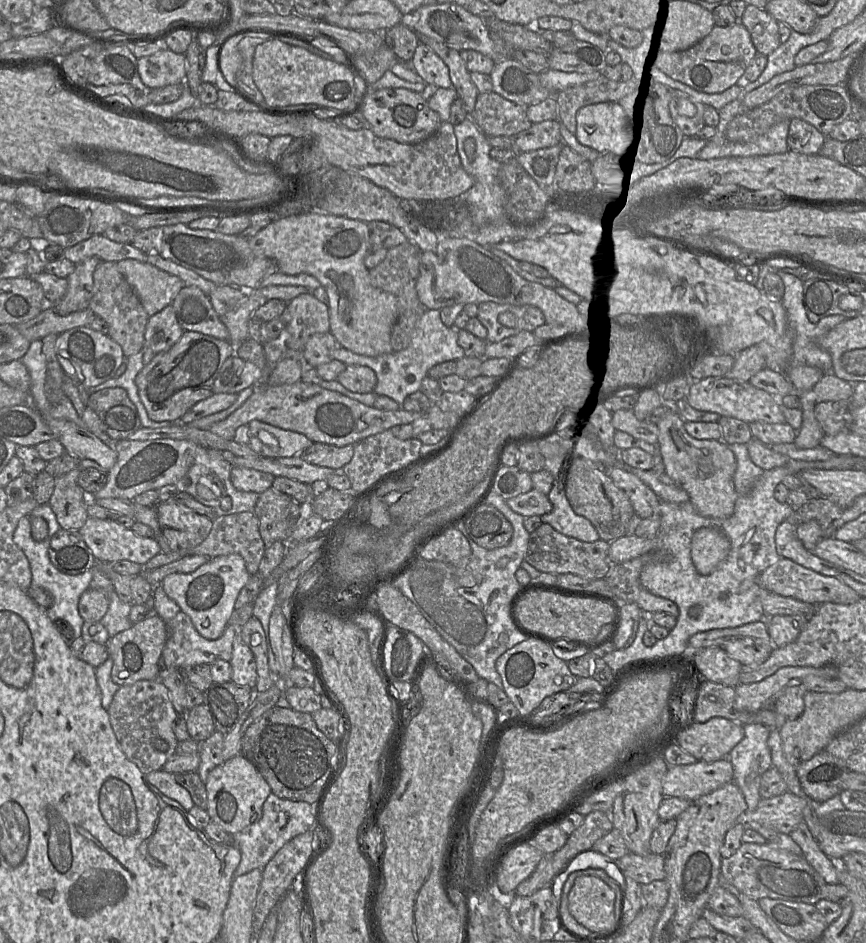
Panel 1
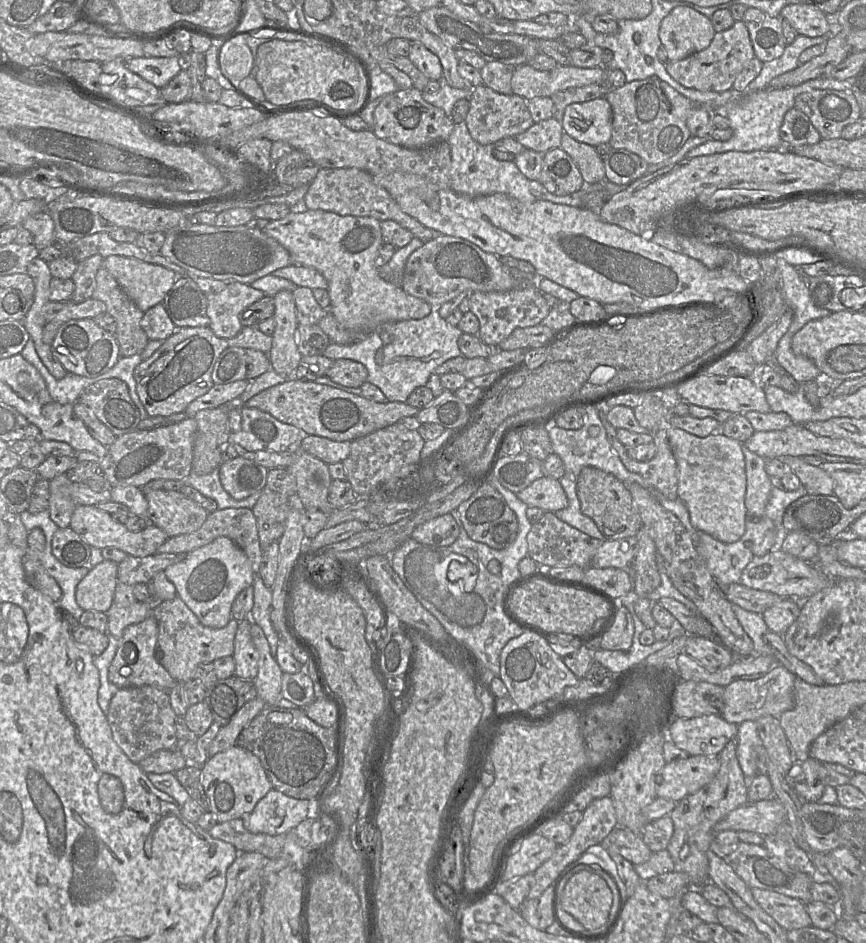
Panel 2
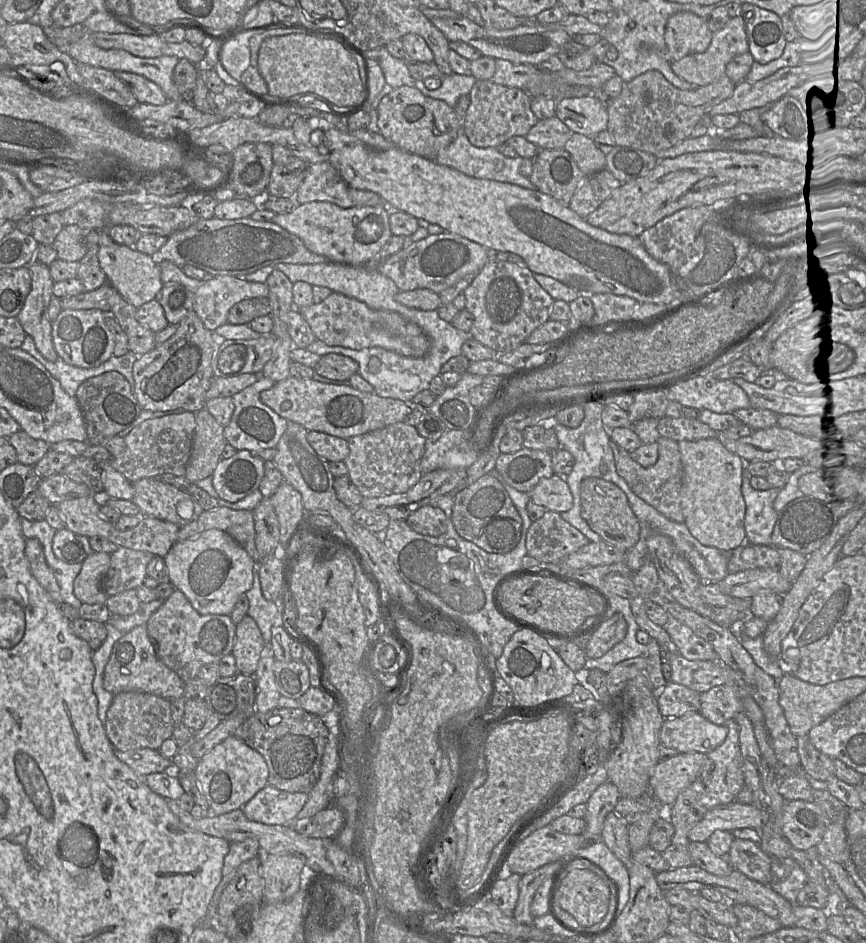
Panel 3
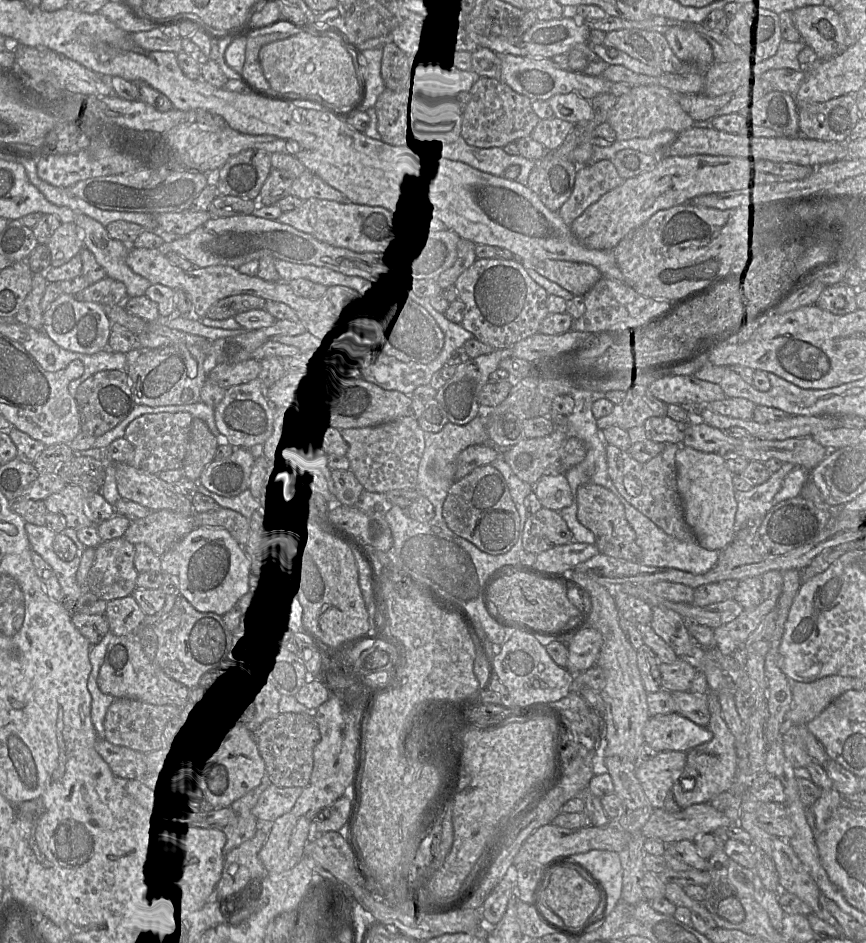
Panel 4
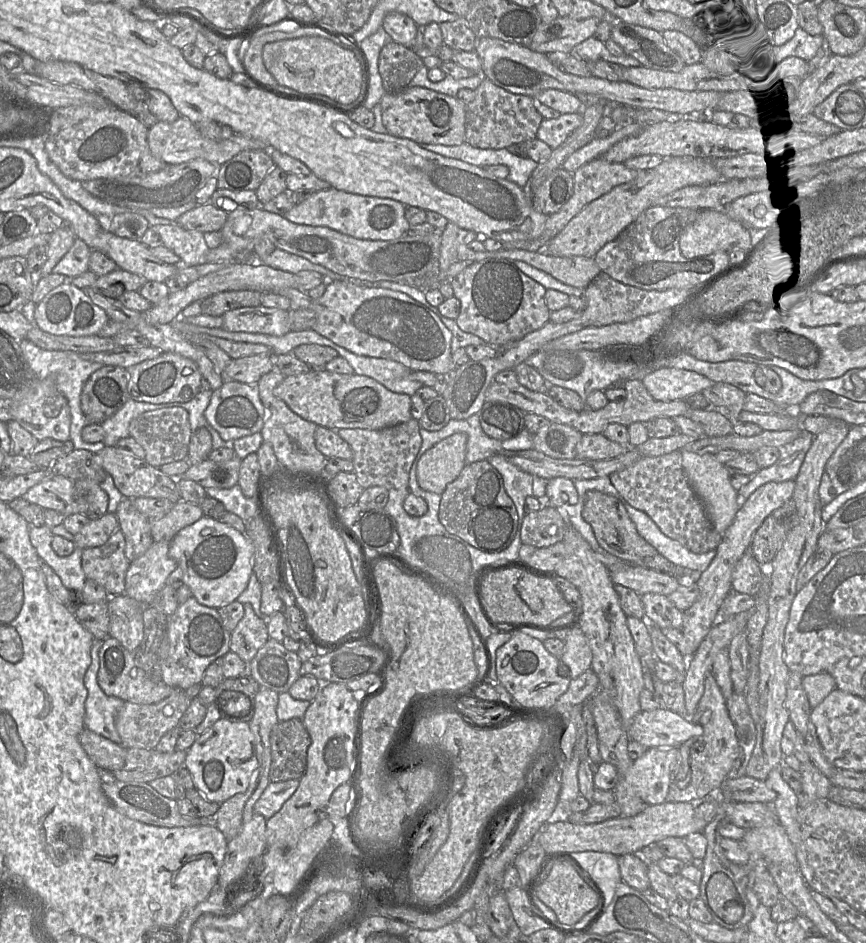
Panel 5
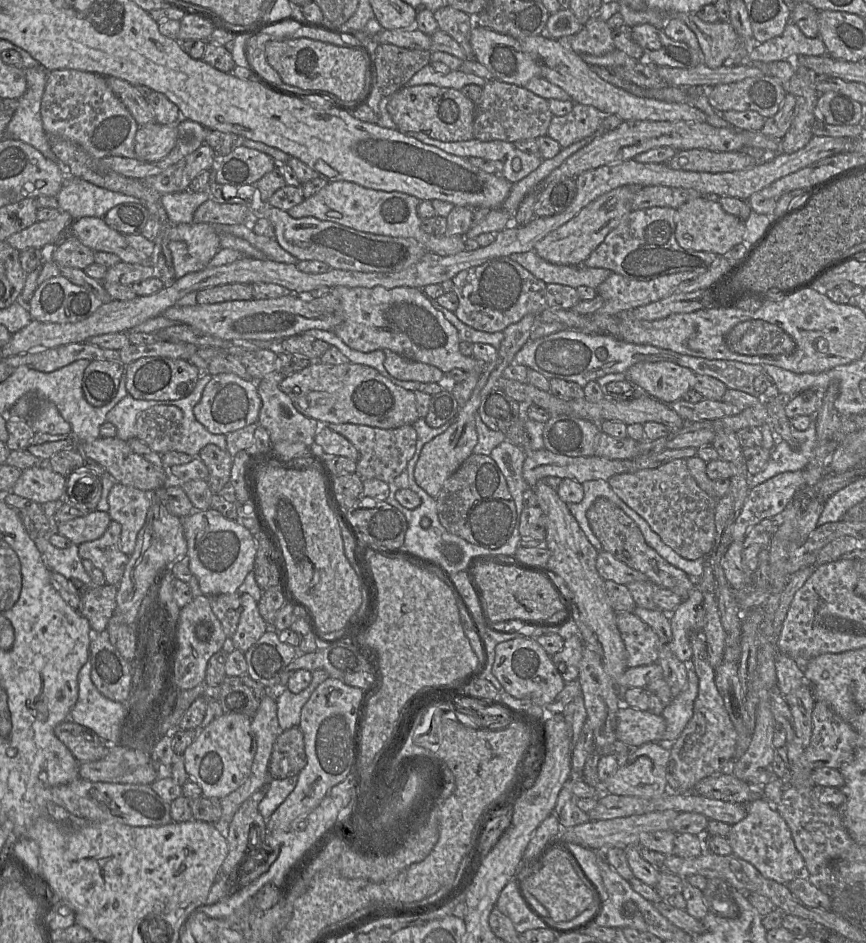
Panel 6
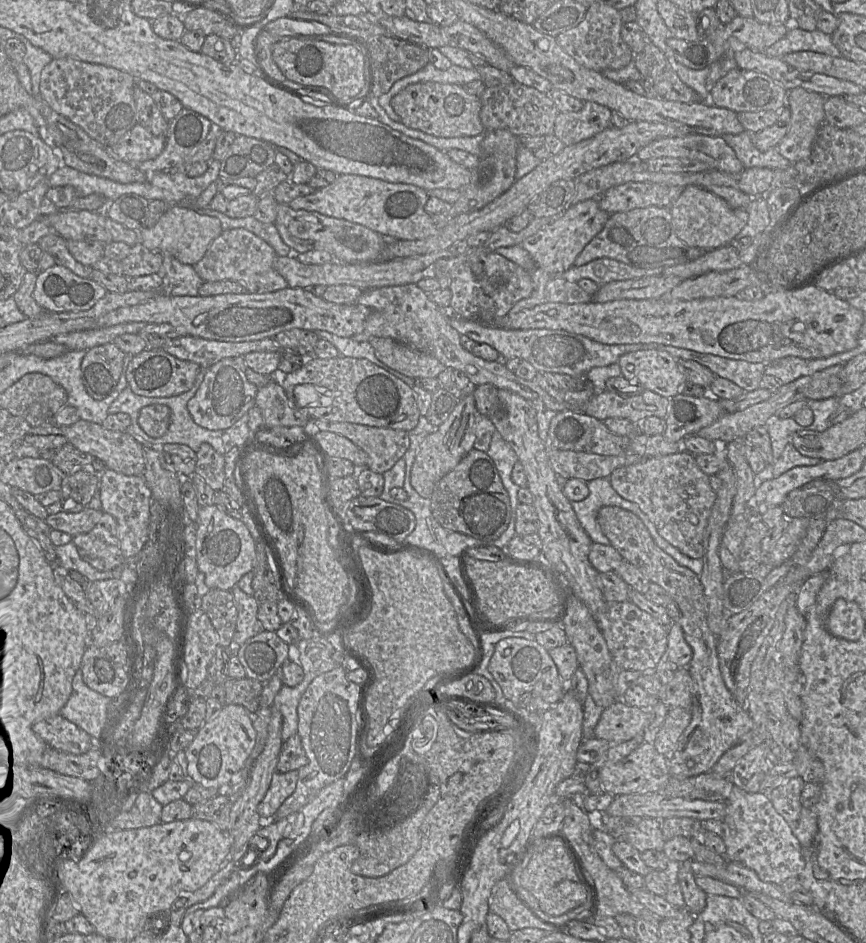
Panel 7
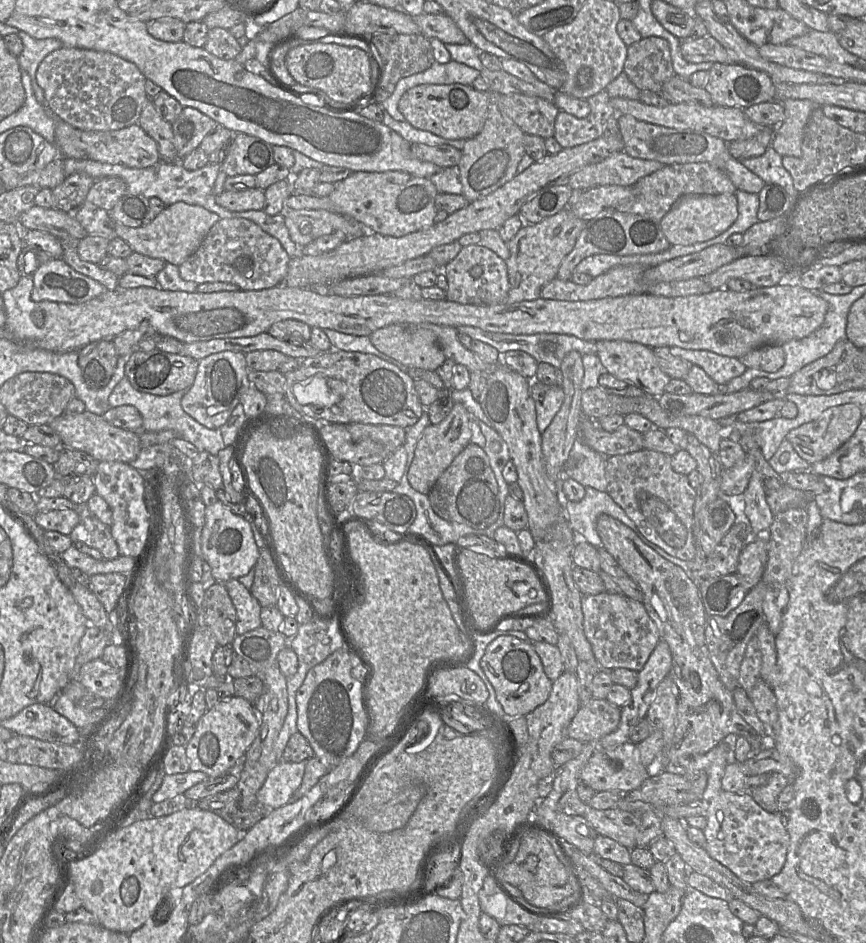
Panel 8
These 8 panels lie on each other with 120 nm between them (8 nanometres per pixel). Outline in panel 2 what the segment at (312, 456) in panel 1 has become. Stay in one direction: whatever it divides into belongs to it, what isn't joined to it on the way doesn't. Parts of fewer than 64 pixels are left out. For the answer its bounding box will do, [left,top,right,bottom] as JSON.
[300,434,351,463]

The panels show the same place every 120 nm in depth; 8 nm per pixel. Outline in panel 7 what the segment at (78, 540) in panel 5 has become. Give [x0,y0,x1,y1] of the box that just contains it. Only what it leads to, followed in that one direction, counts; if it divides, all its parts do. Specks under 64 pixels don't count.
[44,508,102,536]

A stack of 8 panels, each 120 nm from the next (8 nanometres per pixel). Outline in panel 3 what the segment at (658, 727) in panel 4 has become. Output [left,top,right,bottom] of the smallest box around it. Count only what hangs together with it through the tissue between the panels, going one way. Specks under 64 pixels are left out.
[660,712,728,754]

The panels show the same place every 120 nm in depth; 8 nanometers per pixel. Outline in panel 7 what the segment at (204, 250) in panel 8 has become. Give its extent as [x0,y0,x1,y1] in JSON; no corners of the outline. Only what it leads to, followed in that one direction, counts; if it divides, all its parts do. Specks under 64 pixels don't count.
[193,228,288,294]

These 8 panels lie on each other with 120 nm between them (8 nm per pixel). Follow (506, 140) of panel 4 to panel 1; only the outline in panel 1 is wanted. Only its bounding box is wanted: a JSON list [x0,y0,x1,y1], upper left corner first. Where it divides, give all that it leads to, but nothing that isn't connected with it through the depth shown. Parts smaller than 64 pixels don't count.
[469,91,531,137]

